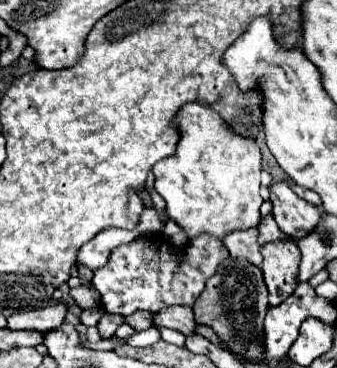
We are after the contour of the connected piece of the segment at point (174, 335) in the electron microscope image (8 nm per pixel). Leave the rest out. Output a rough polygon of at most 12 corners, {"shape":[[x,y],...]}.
{"shape":[[160,328],[166,342],[184,346],[186,336],[170,328]]}

